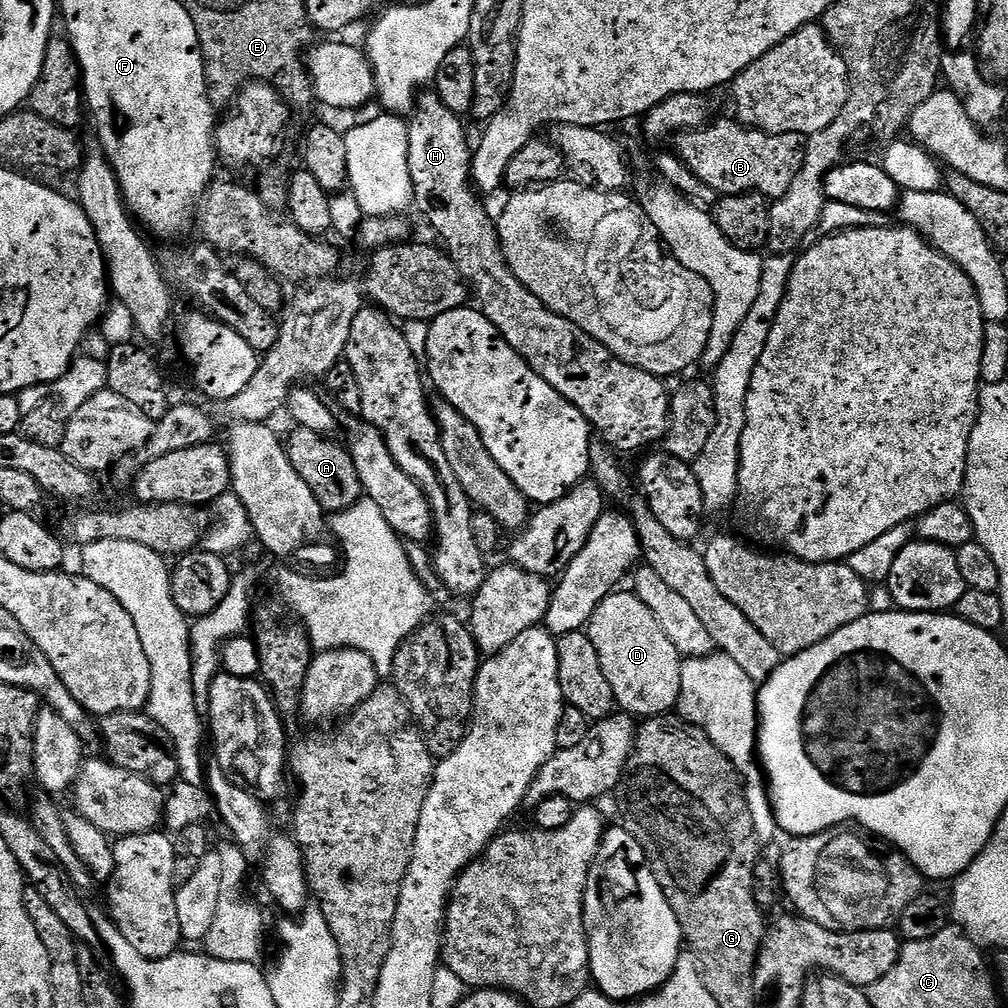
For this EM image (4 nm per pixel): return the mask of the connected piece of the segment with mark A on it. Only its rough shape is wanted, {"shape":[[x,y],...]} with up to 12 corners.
{"shape":[[299,426],[286,459],[325,513],[354,506],[362,478],[343,443]]}

